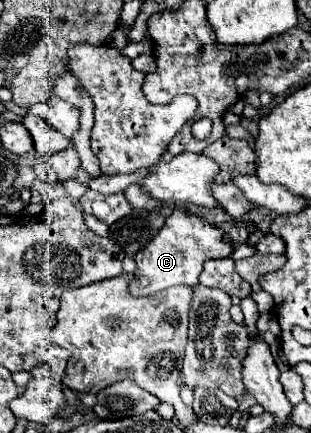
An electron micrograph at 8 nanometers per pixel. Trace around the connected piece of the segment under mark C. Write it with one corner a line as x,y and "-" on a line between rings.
174,209
174,213
164,223
164,229
160,229
160,233
156,233
156,237
152,237
152,241
148,241
148,245
144,245
140,253
134,255
138,269
130,281
130,293
142,297
154,295
172,285
196,285
206,259
224,259
230,253
232,243
224,239
222,229
210,225
186,209

